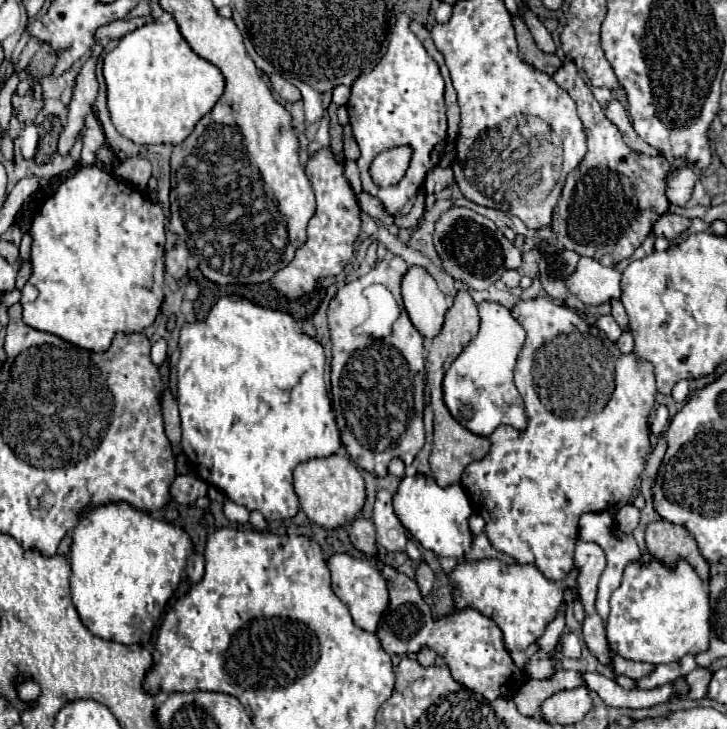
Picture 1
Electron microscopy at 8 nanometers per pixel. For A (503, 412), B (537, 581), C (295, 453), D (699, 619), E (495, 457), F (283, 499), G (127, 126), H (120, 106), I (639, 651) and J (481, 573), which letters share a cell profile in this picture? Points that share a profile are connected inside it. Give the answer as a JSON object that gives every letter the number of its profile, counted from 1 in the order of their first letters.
{"A":1,"B":2,"C":3,"D":4,"E":5,"F":3,"G":6,"H":6,"I":4,"J":2}

